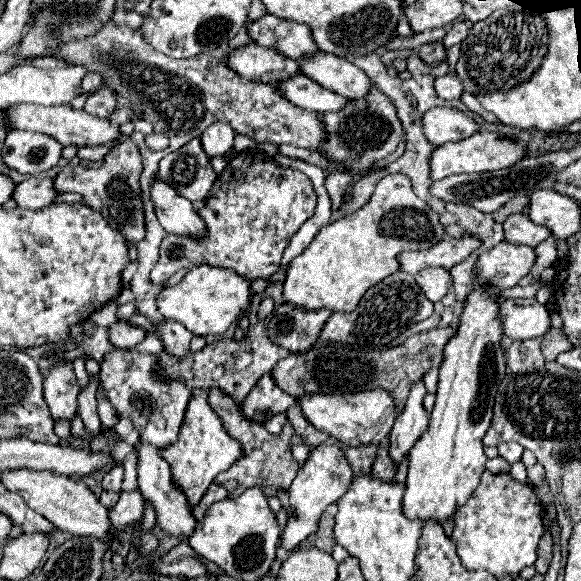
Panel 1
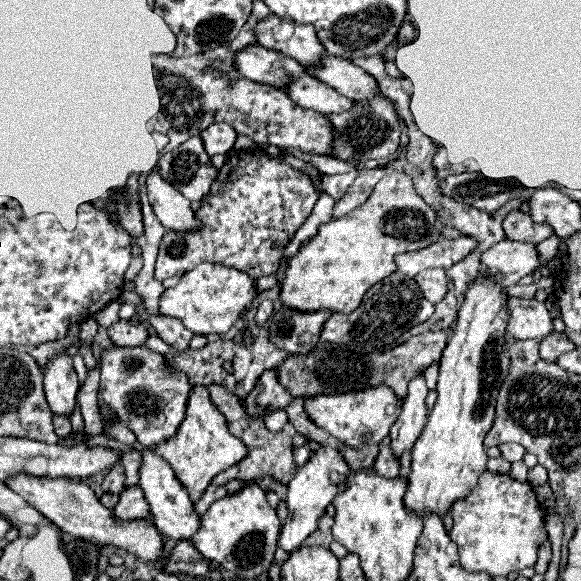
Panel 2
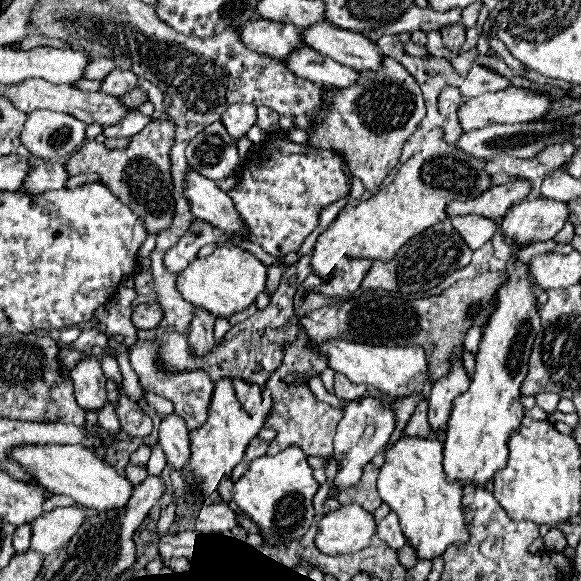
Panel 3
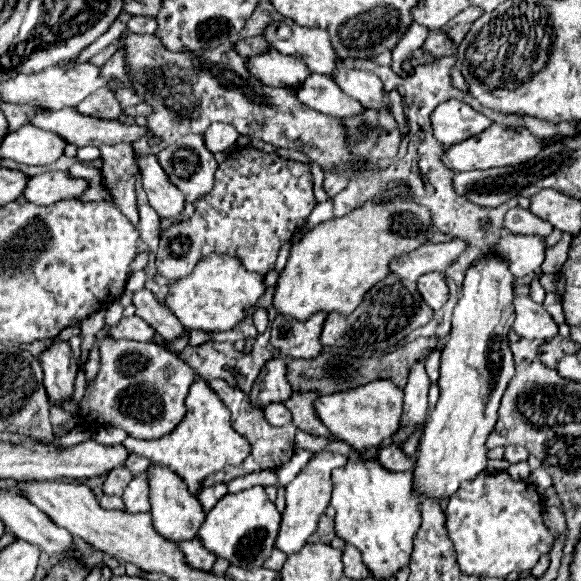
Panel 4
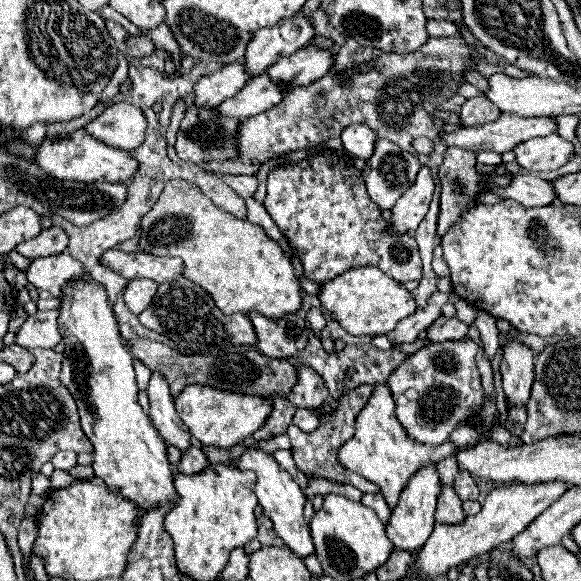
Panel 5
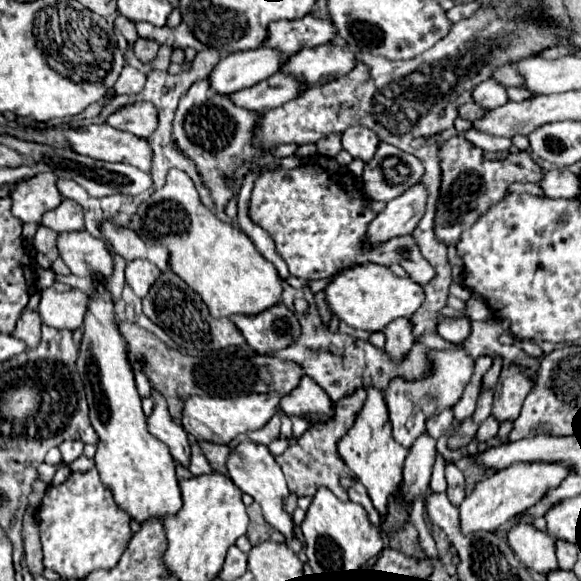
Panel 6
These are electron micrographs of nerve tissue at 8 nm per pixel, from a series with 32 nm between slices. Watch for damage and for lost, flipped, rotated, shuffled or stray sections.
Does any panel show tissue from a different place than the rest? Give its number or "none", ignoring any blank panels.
none

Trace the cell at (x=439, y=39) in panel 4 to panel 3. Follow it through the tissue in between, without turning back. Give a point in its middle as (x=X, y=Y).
(x=453, y=38)

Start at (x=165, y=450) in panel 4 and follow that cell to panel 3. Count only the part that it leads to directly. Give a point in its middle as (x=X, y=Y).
(x=227, y=437)

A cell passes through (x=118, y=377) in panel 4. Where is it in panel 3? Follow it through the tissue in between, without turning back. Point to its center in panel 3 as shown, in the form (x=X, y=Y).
(x=192, y=392)

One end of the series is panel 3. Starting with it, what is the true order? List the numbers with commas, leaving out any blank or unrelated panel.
3, 6, 1, 2, 5, 4

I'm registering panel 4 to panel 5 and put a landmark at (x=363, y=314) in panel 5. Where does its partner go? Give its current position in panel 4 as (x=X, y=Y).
(x=215, y=309)

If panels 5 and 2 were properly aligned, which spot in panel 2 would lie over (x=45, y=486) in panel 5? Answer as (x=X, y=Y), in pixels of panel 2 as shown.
(x=535, y=478)

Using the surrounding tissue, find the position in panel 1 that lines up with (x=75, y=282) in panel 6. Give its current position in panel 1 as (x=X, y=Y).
(x=509, y=295)

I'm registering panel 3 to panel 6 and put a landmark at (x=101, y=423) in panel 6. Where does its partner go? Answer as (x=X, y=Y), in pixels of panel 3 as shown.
(x=518, y=375)

